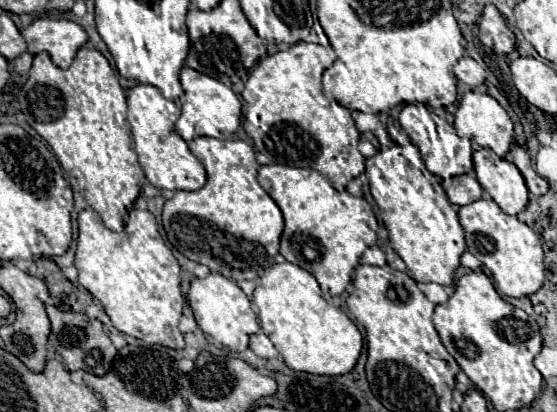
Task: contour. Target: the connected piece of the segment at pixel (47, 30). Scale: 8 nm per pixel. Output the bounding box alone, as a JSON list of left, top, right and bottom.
[22,16,88,68]

